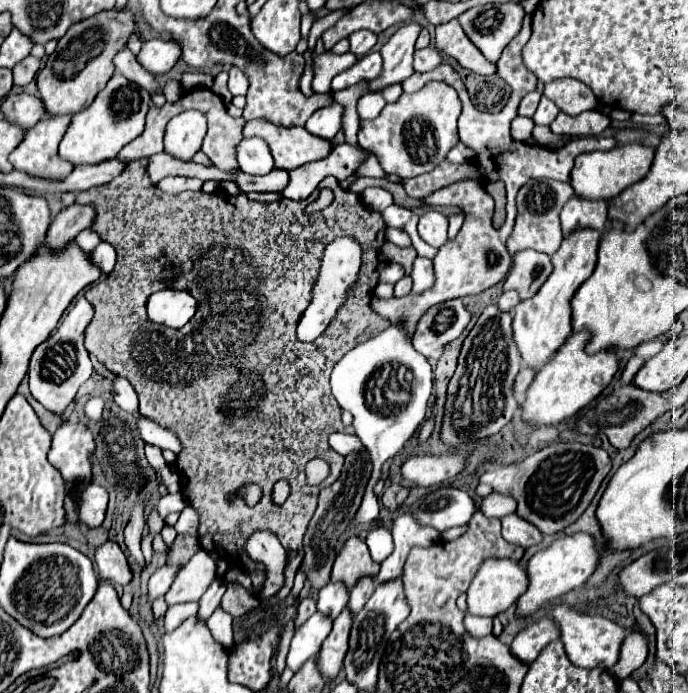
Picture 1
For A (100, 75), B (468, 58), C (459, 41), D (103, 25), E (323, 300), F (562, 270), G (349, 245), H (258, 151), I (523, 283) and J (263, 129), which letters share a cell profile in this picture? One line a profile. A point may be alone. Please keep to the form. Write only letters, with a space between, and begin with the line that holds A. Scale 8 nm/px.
A D
B C
E G
F
H
I
J

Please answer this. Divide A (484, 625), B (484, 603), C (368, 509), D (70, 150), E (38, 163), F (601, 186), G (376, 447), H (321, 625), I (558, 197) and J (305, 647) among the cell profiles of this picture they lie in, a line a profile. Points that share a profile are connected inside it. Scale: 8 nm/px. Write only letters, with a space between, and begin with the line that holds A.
A
B
C G
D
E
F
H J
I

